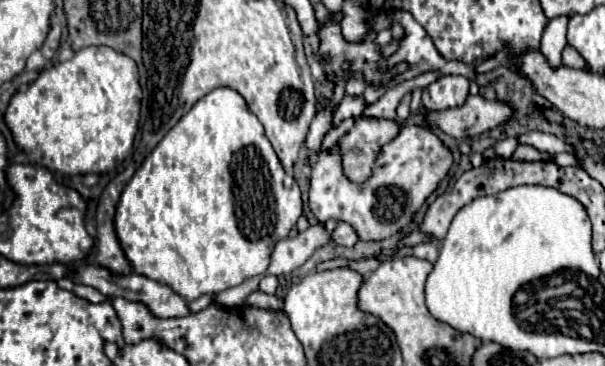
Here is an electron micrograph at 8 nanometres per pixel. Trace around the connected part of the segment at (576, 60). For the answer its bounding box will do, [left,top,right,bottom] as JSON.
[562,46,586,68]

